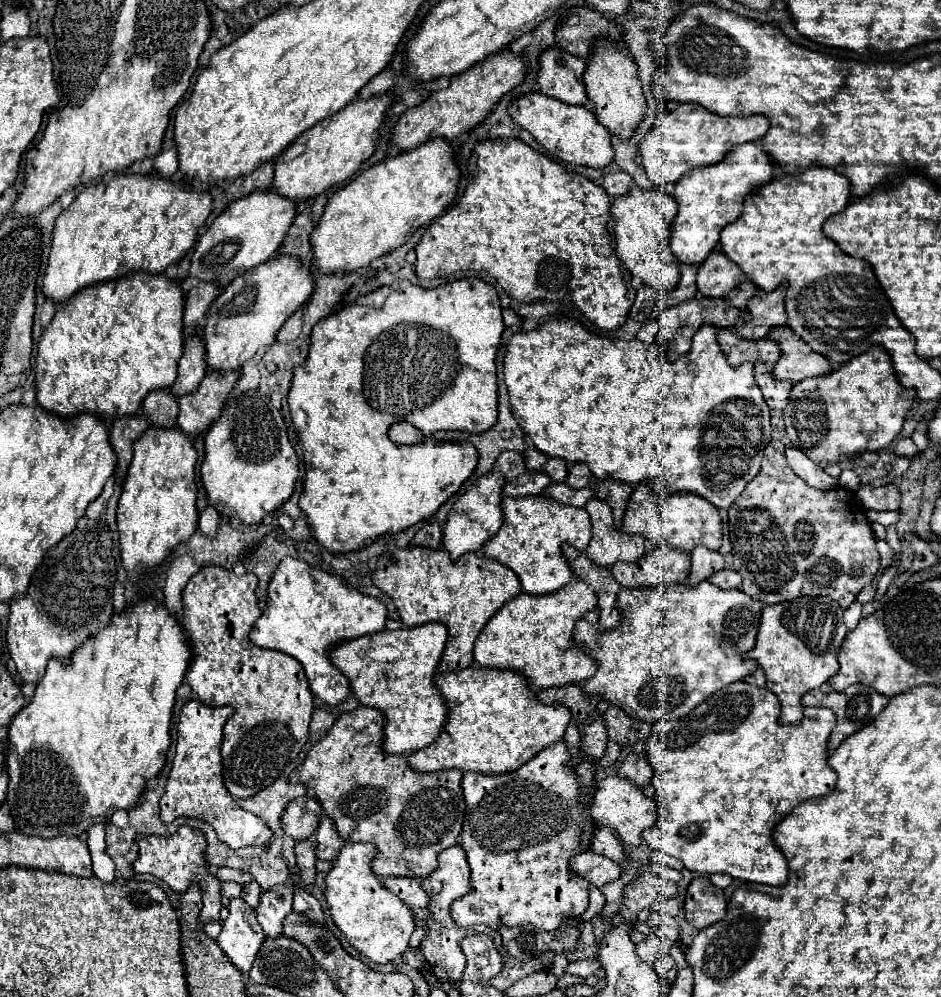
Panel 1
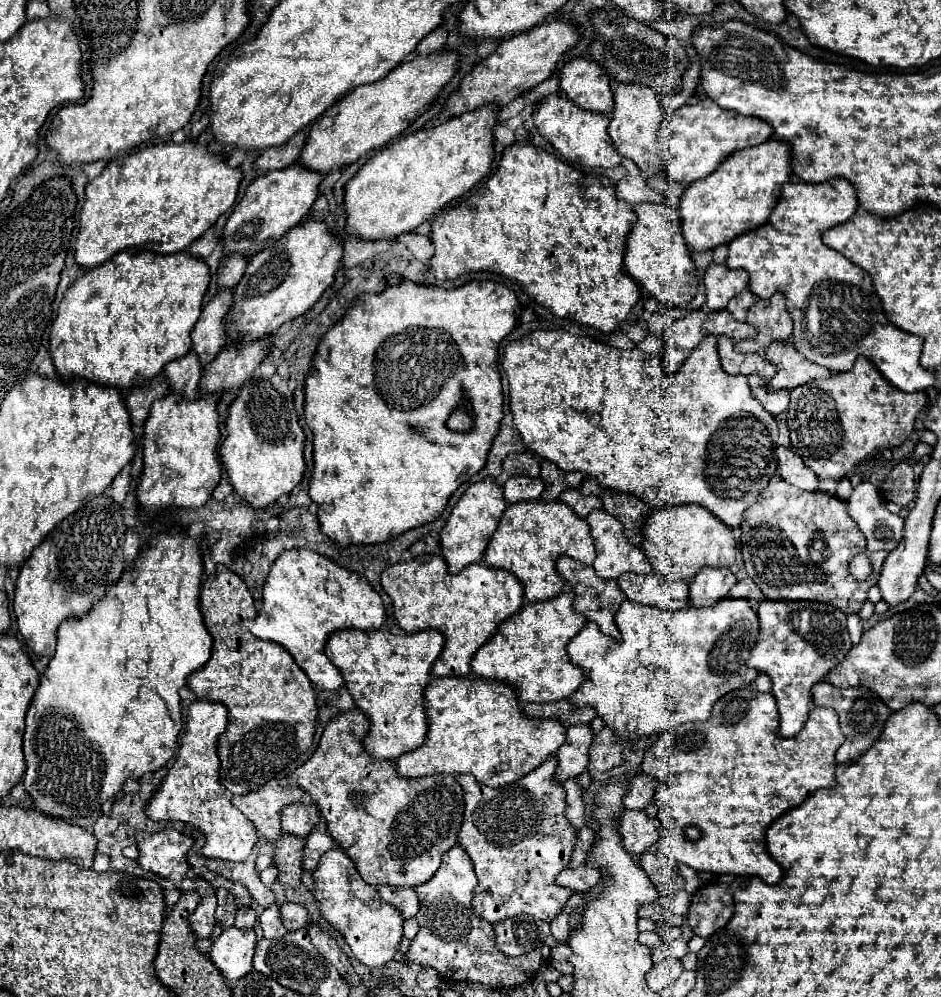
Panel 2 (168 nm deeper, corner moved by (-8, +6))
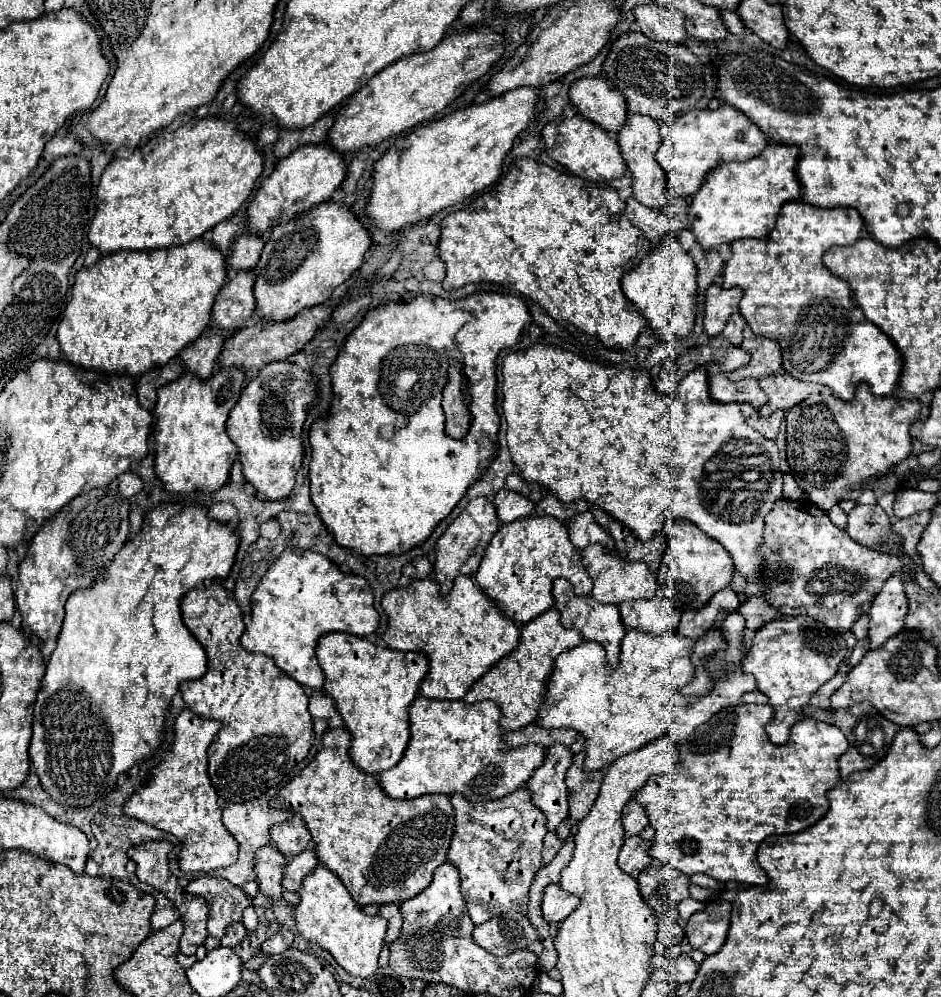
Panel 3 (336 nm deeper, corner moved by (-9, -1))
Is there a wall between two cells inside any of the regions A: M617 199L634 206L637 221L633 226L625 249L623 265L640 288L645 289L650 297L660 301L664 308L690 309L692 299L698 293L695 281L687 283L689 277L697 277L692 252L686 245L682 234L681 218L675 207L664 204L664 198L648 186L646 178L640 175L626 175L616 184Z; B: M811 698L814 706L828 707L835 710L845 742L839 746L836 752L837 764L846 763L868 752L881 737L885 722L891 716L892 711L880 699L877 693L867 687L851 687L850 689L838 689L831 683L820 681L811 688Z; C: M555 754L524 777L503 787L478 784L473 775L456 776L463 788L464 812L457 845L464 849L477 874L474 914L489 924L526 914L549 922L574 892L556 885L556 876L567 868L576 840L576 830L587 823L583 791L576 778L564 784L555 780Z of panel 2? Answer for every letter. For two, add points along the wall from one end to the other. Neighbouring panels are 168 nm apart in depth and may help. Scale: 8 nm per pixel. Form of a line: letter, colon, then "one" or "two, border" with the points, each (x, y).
A: two, border (663, 204), (638, 203), (634, 206)
B: one
C: two, border (563, 784), (565, 792), (563, 814), (569, 825), (575, 830)

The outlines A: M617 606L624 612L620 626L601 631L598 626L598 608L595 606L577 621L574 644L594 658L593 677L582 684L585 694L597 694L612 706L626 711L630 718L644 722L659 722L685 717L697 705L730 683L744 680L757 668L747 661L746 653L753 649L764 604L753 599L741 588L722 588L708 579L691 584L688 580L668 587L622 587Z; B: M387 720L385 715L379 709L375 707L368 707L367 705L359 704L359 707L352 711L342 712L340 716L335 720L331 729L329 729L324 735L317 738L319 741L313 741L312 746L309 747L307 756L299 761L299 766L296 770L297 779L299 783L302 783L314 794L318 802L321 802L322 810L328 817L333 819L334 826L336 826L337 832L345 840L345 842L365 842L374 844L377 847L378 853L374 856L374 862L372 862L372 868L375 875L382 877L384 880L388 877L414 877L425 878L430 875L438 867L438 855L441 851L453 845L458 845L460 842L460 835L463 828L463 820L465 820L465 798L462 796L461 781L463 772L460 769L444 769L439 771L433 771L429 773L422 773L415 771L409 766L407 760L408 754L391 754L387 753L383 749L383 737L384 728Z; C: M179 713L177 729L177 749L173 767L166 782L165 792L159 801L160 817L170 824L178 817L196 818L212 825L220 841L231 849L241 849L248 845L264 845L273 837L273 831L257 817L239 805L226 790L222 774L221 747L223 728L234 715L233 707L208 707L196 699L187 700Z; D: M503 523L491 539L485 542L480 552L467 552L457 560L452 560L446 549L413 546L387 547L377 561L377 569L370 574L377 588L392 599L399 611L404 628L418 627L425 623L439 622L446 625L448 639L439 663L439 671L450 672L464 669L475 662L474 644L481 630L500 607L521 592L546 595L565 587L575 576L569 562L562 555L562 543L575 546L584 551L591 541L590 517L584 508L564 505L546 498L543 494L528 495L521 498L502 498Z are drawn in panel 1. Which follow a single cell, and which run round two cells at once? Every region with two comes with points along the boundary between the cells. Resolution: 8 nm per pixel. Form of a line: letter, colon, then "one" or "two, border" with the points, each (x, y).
A: one
B: one
C: one
D: two, border (480, 551), (511, 569), (516, 575), (522, 591)

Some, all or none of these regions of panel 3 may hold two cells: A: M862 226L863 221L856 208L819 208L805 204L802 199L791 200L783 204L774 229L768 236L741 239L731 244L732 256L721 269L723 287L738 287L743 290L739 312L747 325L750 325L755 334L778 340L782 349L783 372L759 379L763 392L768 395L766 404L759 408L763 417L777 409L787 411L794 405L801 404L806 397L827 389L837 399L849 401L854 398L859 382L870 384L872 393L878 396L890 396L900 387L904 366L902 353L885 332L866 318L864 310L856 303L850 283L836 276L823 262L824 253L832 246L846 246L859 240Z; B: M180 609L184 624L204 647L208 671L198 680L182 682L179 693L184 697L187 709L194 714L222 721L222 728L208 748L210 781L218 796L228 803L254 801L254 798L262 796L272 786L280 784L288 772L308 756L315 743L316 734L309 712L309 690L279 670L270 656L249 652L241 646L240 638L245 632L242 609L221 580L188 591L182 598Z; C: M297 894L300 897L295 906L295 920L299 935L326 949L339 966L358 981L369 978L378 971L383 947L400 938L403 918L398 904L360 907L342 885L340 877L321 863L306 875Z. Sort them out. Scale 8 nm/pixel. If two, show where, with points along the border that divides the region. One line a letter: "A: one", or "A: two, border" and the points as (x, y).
A: two, border (783, 372), (789, 372), (804, 381), (819, 382), (827, 388)
B: one
C: two, border (363, 907), (366, 913), (380, 915), (387, 922), (384, 938), (385, 944)

